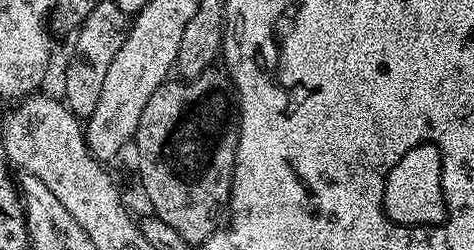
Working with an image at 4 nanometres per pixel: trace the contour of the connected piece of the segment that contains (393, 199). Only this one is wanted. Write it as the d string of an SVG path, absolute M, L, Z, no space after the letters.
M424 142L410 148L384 179L384 214L399 226L439 226L450 213L444 192L445 173L441 147Z

